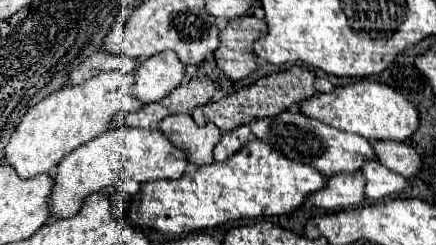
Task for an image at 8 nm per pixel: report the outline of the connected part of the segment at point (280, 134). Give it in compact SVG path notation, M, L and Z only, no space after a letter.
M290 108L282 114L266 118L266 120L252 120L250 130L258 140L270 144L272 148L278 148L278 152L282 152L290 160L318 168L318 172L322 172L326 178L336 172L356 172L364 164L364 160L376 158L374 148L366 138L326 126L320 120L304 116L296 108Z

